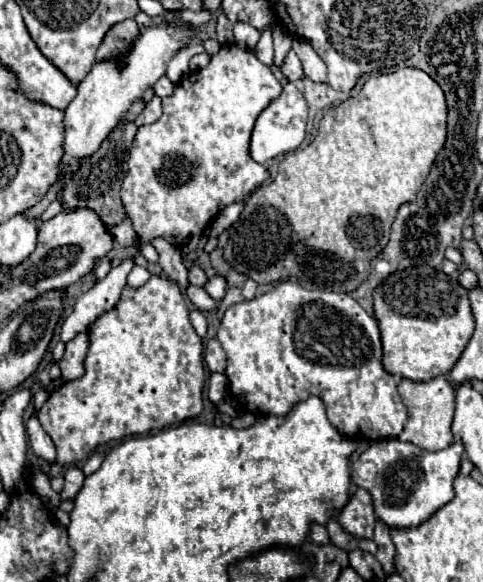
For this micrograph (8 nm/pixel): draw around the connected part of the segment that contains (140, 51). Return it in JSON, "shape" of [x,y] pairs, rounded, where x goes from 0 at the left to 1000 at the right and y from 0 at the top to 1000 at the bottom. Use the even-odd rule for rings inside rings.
{"shape":[[[366,45],[304,48],[288,58],[263,100],[251,100],[246,107],[201,107],[188,117],[188,124],[164,141],[159,165],[143,179],[143,189],[135,186],[135,244],[130,271],[122,278],[122,309],[143,299],[155,299],[168,278],[205,258],[209,244],[263,196],[271,179],[296,165],[300,151],[317,148],[333,131],[342,131],[350,103],[395,62],[404,62],[395,52],[379,52]]]}

